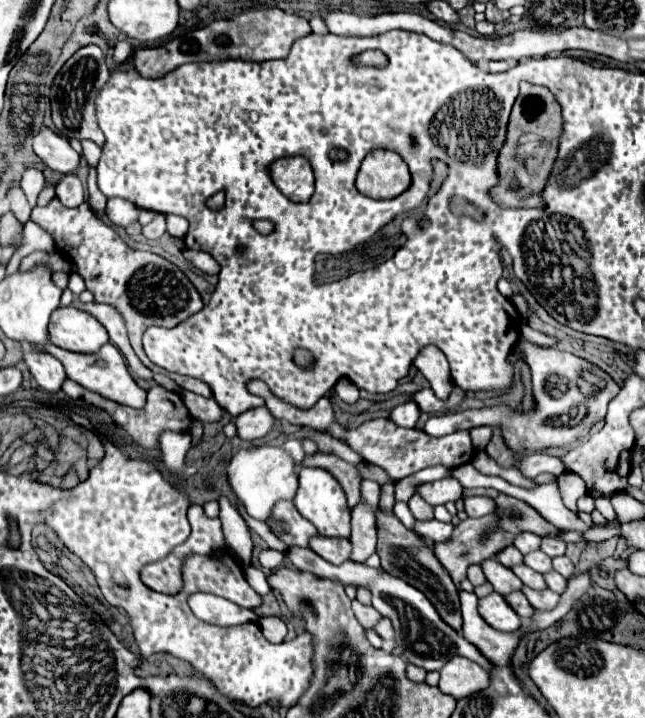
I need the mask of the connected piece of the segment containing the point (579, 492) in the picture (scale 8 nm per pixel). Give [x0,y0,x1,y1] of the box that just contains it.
[557,472,587,512]

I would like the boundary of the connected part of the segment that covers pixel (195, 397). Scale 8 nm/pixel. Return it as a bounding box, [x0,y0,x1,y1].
[183,392,223,422]

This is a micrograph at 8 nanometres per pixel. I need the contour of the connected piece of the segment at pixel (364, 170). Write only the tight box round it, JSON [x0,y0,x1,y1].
[357,150,409,198]

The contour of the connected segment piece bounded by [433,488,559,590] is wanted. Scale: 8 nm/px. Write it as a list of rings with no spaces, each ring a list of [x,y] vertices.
[[[479,488],[475,490],[475,494],[483,494],[483,496],[491,496],[495,502],[497,502],[497,512],[491,514],[491,516],[483,516],[479,520],[475,518],[467,518],[465,522],[457,524],[455,532],[453,532],[453,538],[449,542],[443,542],[443,544],[435,544],[433,546],[433,552],[435,552],[435,558],[443,564],[443,568],[447,570],[447,574],[451,576],[453,584],[457,586],[457,590],[461,590],[461,580],[465,580],[465,574],[467,574],[467,568],[471,564],[481,564],[483,560],[487,558],[493,558],[495,554],[499,554],[503,548],[511,546],[515,536],[521,534],[521,532],[533,532],[533,534],[539,534],[539,536],[545,536],[547,532],[559,532],[555,526],[551,526],[549,522],[545,522],[541,518],[541,514],[537,510],[533,510],[529,504],[525,504],[523,500],[517,500],[517,498],[511,498],[503,492],[497,492],[493,488]]]

